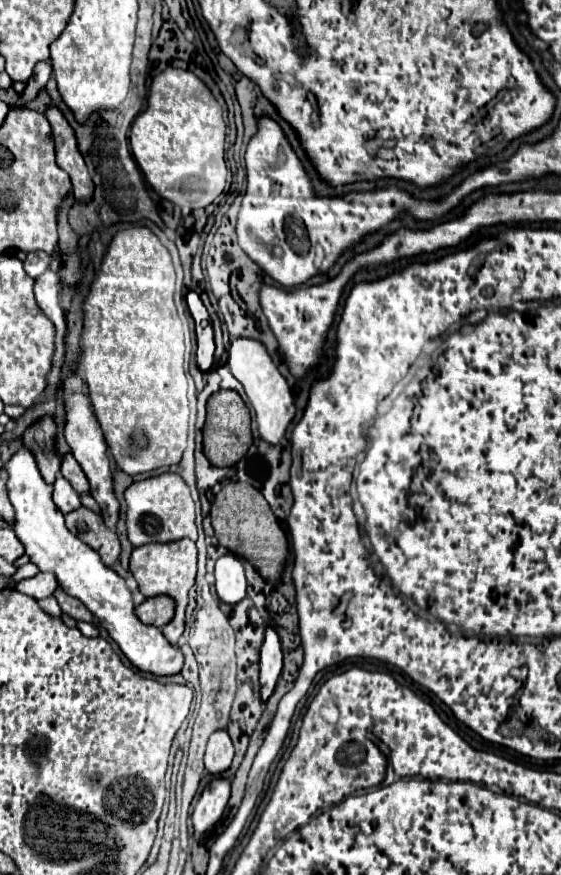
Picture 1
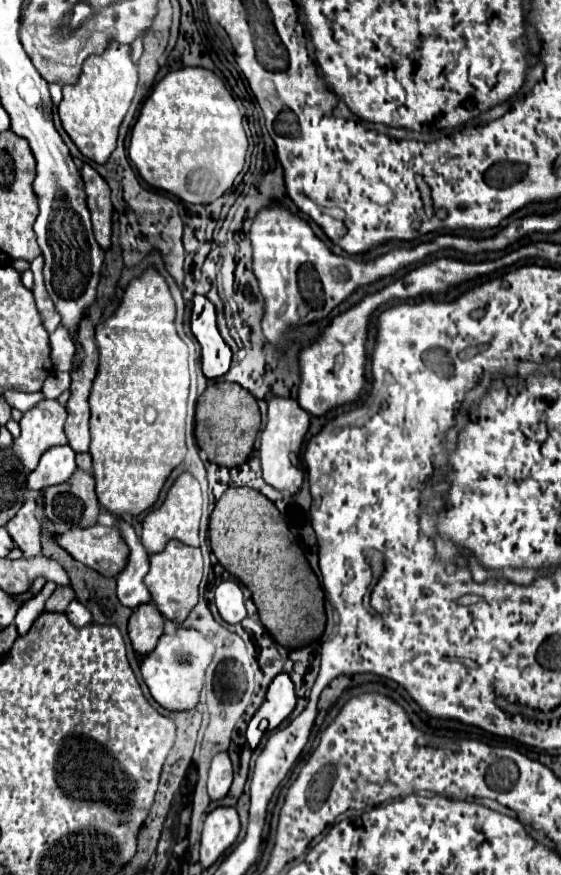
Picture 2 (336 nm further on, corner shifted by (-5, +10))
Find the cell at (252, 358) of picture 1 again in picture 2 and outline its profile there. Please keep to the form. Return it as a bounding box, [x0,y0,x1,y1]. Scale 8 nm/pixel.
[260,396,310,494]

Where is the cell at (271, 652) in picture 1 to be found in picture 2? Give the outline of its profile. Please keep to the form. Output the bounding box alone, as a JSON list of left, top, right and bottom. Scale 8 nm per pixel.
[246,672,296,750]

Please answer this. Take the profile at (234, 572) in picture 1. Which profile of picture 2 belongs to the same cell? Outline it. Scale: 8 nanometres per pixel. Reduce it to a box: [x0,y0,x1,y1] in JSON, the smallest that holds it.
[216,580,246,624]

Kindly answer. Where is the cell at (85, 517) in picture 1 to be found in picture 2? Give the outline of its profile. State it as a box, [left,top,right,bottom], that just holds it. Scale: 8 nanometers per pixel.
[44,470,100,530]

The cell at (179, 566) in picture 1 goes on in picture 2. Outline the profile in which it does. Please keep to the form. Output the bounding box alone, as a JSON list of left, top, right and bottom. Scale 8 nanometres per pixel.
[146,540,202,624]

